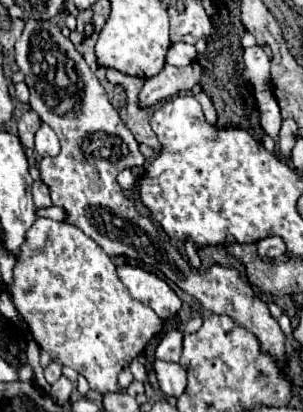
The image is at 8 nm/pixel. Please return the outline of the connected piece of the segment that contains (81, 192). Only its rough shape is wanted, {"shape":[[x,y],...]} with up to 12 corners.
{"shape":[[26,20],[16,64],[60,138],[40,180],[108,256],[160,270],[286,368],[234,268],[194,270],[116,182],[132,132],[74,44]]}

